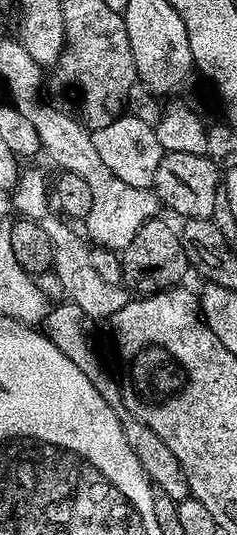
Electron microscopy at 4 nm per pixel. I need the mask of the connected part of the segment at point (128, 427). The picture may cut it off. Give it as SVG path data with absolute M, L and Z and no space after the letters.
M67 300L61 301L61 303L61 306L53 305L49 309L48 315L45 316L42 323L43 334L51 340L54 348L58 348L58 352L62 352L62 356L74 360L74 364L78 364L78 368L82 368L82 372L86 372L90 384L94 384L94 388L98 388L102 400L106 400L106 404L110 404L110 408L114 408L114 412L122 424L122 432L126 435L126 444L130 444L134 456L138 456L138 464L142 464L144 474L153 487L156 490L166 492L166 496L170 496L170 500L174 500L176 503L186 500L190 497L188 481L174 456L174 452L170 452L170 448L166 448L166 444L162 444L162 440L158 436L154 436L151 428L142 424L142 420L138 420L134 416L134 412L125 408L117 375L115 373L112 375L108 371L107 364L100 359L100 354L96 351L91 336L88 335L89 317L84 314L81 308L78 308L77 304Z

